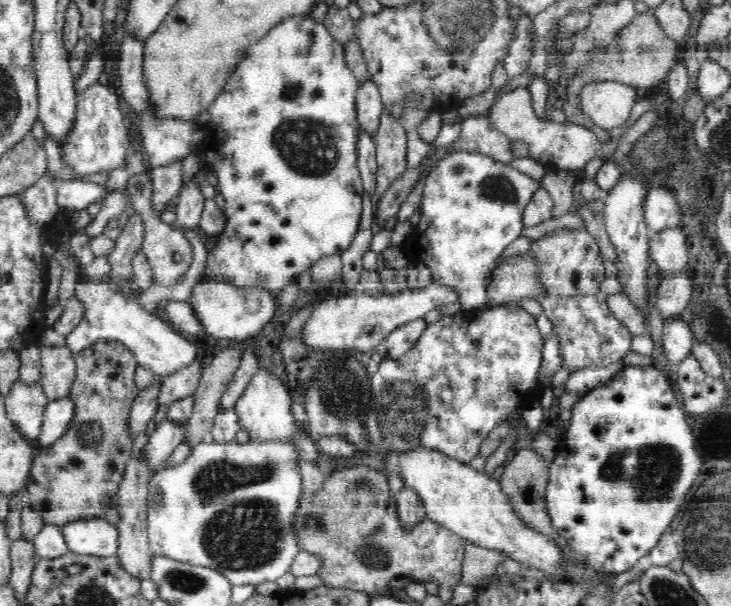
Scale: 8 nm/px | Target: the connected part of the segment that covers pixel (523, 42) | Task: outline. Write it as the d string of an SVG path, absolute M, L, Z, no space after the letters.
M526 14L520 15L515 24L515 36L508 45L508 52L504 58L503 66L509 79L522 74L528 66L532 48L530 48L531 28L534 28L532 19Z

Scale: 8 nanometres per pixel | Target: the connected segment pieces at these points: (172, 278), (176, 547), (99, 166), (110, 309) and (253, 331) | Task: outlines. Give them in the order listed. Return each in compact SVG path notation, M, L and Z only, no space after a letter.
M145 173L136 174L127 183L127 190L133 196L132 206L134 207L134 211L145 224L145 237L141 250L151 265L155 283L162 286L172 286L180 283L182 277L186 275L186 272L190 268L193 255L192 246L188 239L186 239L183 231L172 228L168 219L154 213L150 199L142 198L142 194L150 192L151 178L146 175Z
M204 440L200 444L193 446L190 456L173 467L166 467L156 471L148 479L149 509L147 510L147 535L152 552L156 556L172 559L173 562L188 563L198 567L212 568L224 575L232 585L252 584L256 586L262 582L274 582L289 572L290 565L294 557L300 550L294 536L293 522L301 494L304 490L304 483L300 473L297 471L297 460L300 459L296 451L296 446L292 441L280 440L251 440L239 444L234 441L219 443L212 440Z
M96 83L76 95L75 125L62 144L62 162L78 176L112 171L125 164L130 151L130 127L120 93L111 86Z
M79 273L79 282L75 286L84 303L84 318L78 326L67 334L66 346L72 354L84 350L97 340L118 340L124 343L137 358L139 366L150 369L155 375L168 375L186 368L196 359L196 344L192 343L174 330L159 313L144 310L134 298L126 298L121 288L108 282L88 281Z
M201 281L192 288L188 301L192 303L202 327L203 334L218 338L245 340L258 335L272 323L278 312L278 295L272 296L259 288L238 288L223 281Z

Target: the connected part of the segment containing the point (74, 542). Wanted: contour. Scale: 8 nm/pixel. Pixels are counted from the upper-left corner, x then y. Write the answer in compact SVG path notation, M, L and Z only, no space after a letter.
M104 518L75 520L61 525L61 529L69 550L74 553L98 557L117 554L117 525Z

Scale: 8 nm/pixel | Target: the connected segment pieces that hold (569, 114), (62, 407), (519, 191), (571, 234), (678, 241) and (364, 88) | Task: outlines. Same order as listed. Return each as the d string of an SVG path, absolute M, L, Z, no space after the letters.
M653 12L638 14L628 23L628 26L625 26L618 32L618 36L614 38L612 44L608 44L606 48L596 48L594 54L592 54L590 64L586 64L584 68L580 68L574 74L574 78L572 78L567 86L567 99L562 108L566 120L584 126L584 128L590 128L598 136L600 142L610 143L610 132L596 126L582 112L580 93L583 86L591 82L613 80L628 84L641 92L649 90L664 82L667 78L669 68L672 68L674 63L676 63L676 43L677 41L670 38L664 32Z
M69 396L50 401L46 407L40 434L33 442L42 447L54 444L68 430L74 414L72 399Z
M464 149L448 150L446 155L441 158L437 163L437 166L432 168L430 174L426 178L426 183L424 184L424 194L422 198L422 220L419 225L416 227L418 230L418 244L417 252L415 259L425 265L432 272L432 283L438 283L451 289L455 289L459 293L459 300L461 308L464 311L474 311L478 310L481 304L489 302L489 298L486 291L486 282L487 275L493 271L495 268L496 260L504 254L504 250L508 248L508 245L522 234L524 230L523 225L523 211L524 208L531 202L533 197L539 192L539 188L542 186L540 181L534 178L530 178L526 174L520 172L520 170L515 170L509 165L499 162L490 156L486 156L483 153L472 152Z
M558 228L552 233L548 233L546 236L540 237L538 240L533 241L528 250L527 256L533 260L536 265L536 271L538 271L538 282L544 285L544 291L546 294L552 294L552 296L559 296L561 298L574 298L576 295L582 294L594 294L599 292L598 284L602 280L602 255L598 252L598 245L596 239L585 228L570 229L570 228Z
M679 226L650 235L649 260L658 266L662 278L689 269L686 235Z
M371 80L360 83L356 92L356 119L359 122L359 129L370 135L376 133L383 111L378 86Z

